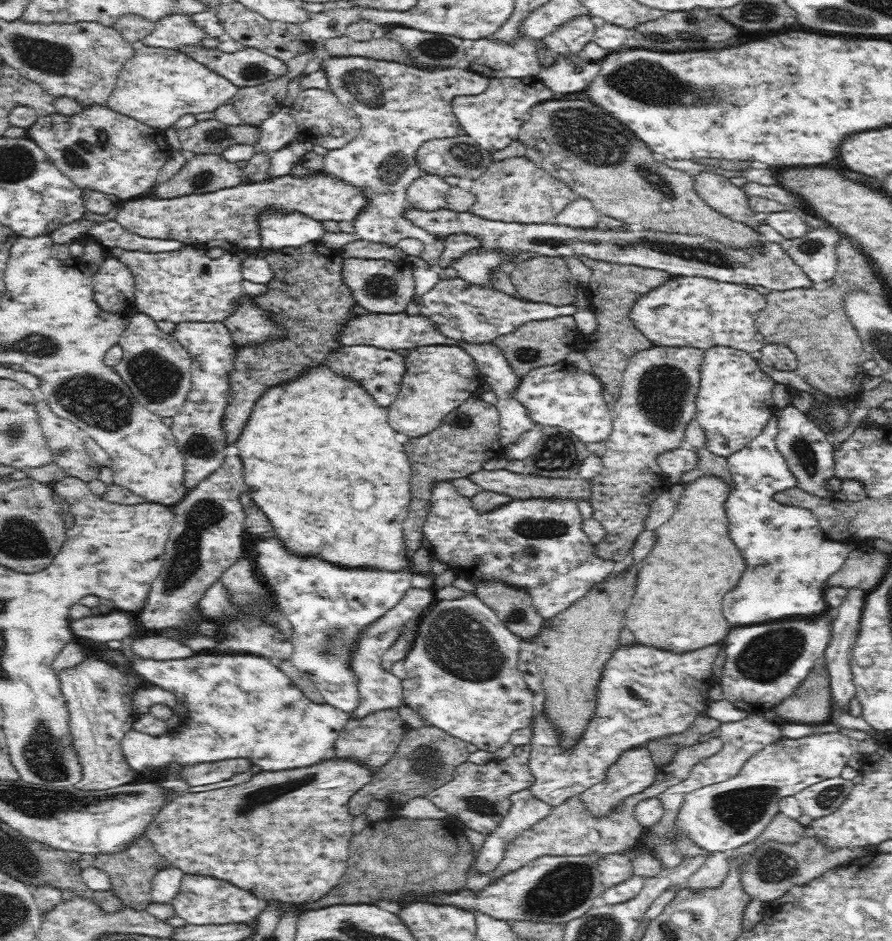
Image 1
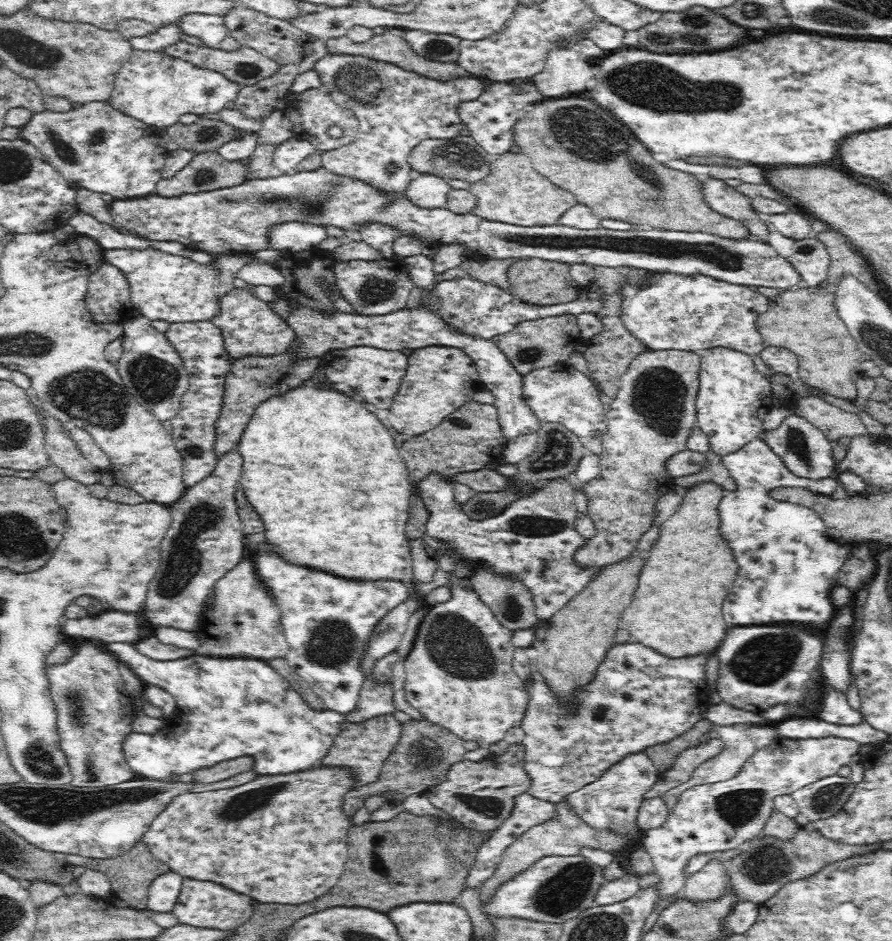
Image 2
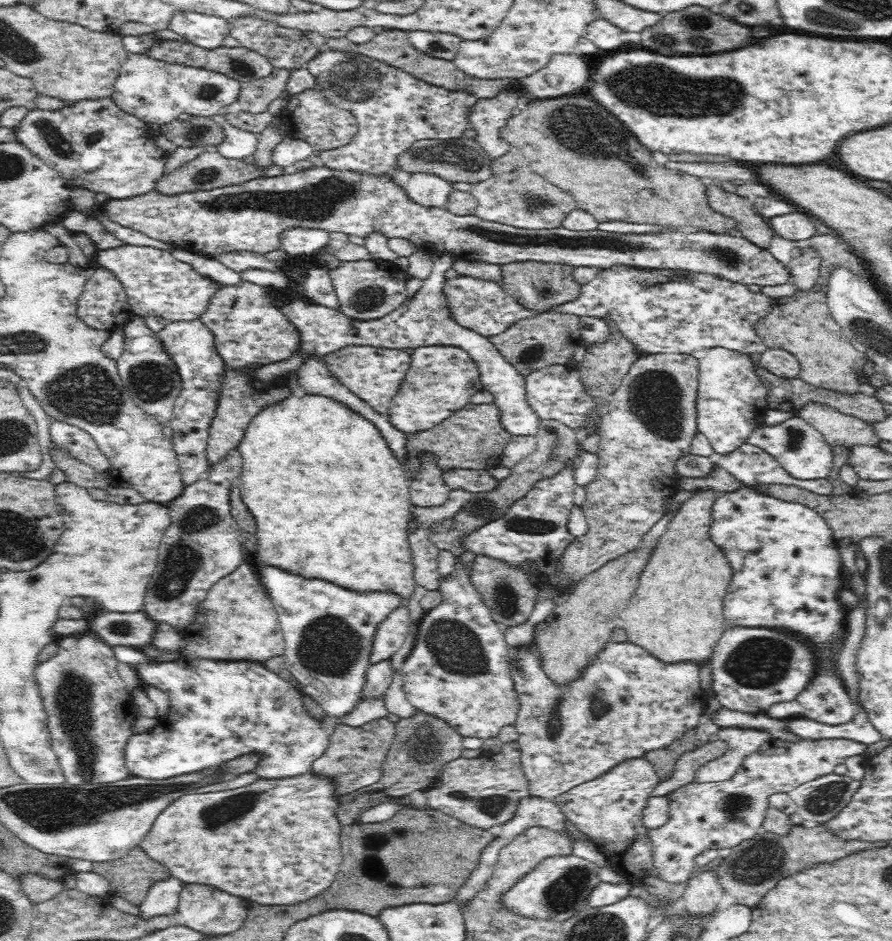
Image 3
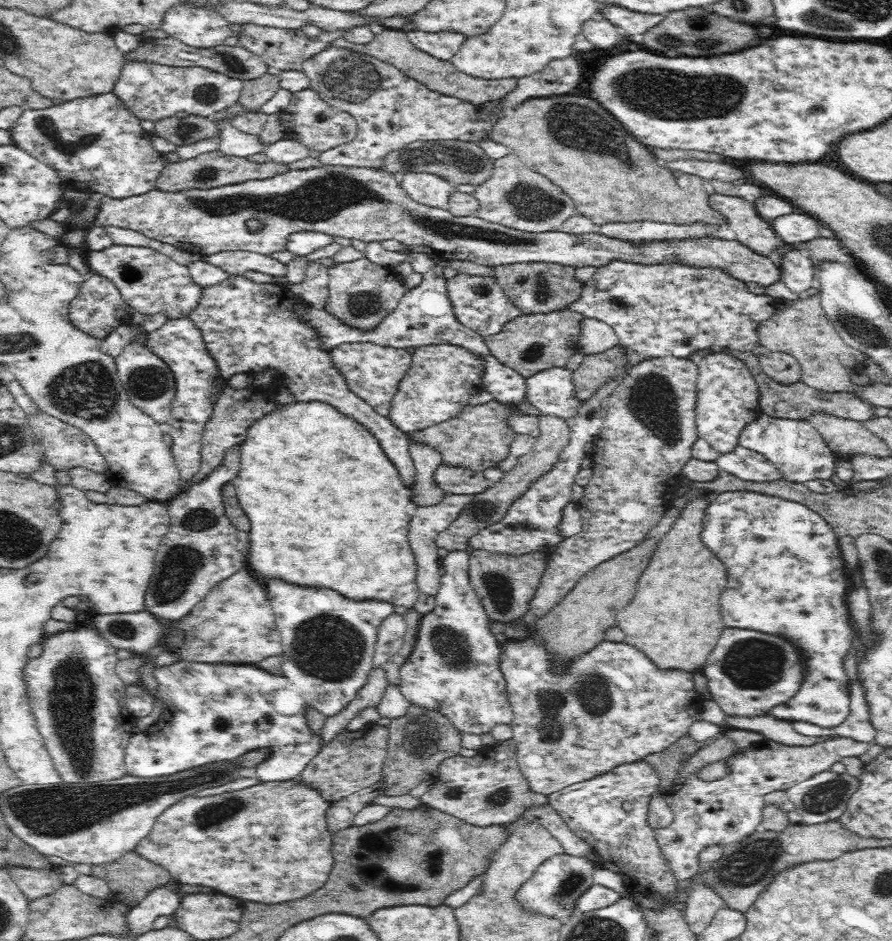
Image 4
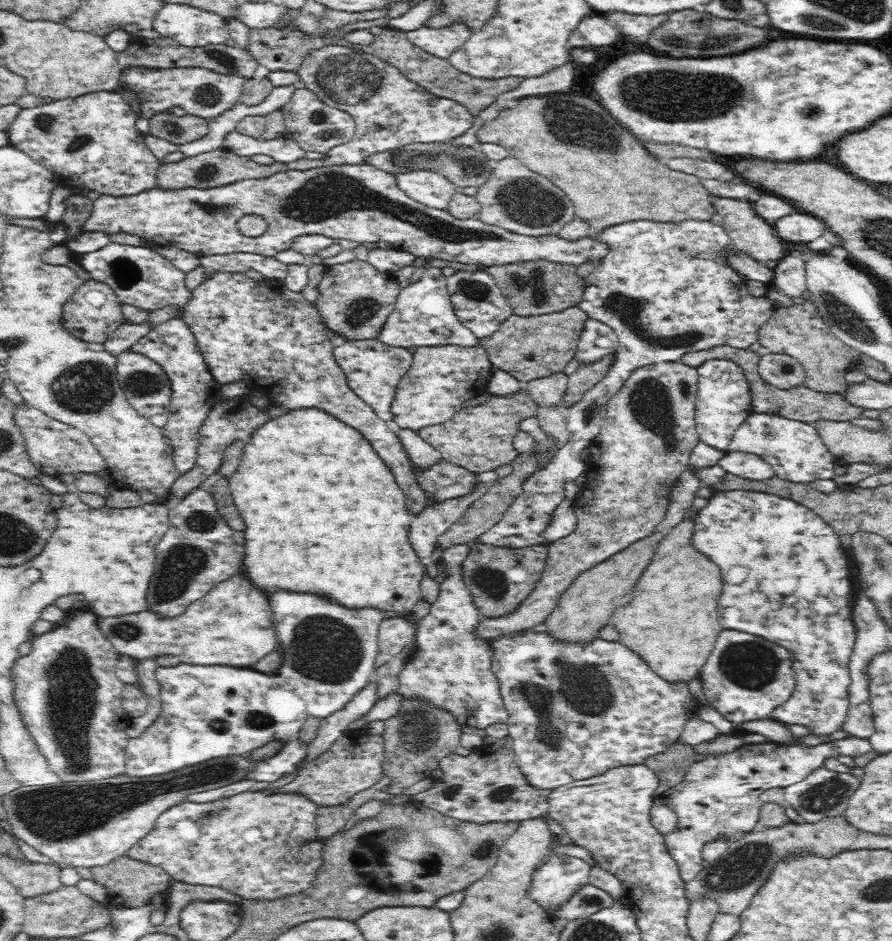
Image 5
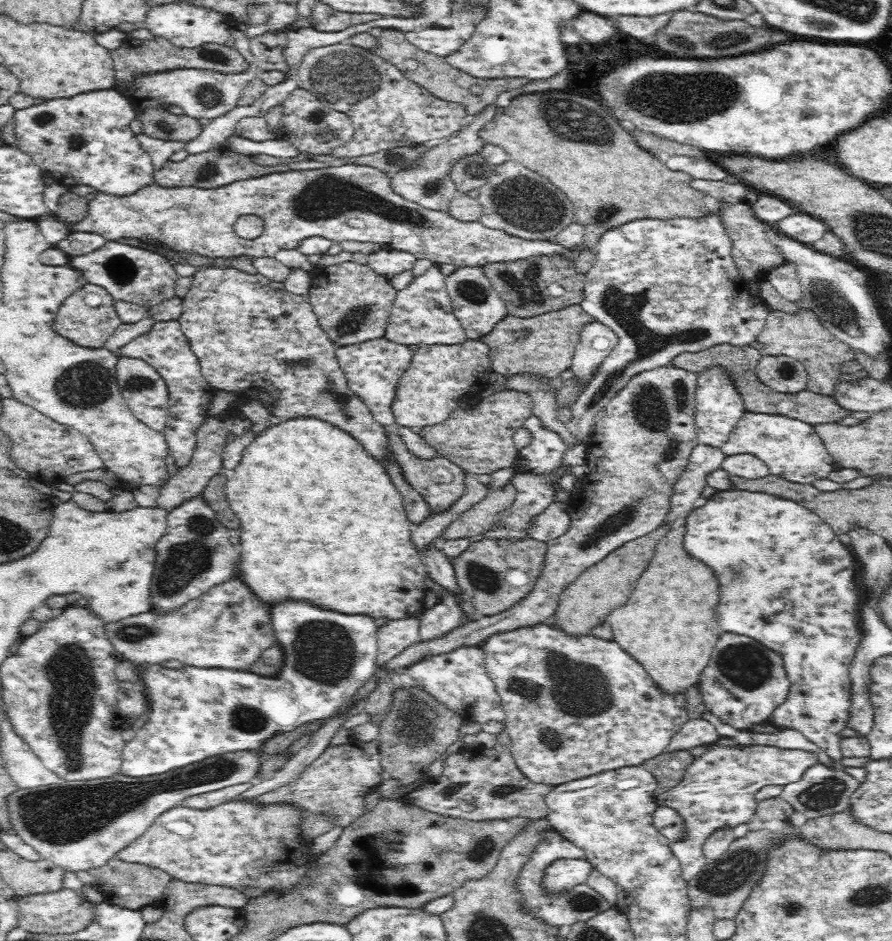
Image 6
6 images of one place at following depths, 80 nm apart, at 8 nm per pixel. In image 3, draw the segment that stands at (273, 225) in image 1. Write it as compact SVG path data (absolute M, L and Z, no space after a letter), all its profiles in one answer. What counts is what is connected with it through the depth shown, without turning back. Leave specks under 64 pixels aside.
M293 228L281 237L282 249L292 257L306 257L320 251L330 242L330 234L314 228Z

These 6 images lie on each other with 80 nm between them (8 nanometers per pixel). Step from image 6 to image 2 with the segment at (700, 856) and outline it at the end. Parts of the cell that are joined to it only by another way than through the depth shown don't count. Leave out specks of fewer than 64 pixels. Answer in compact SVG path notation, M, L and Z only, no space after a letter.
M778 736L778 738L774 739L771 742L770 745L768 745L767 747L761 748L761 750L758 750L754 754L754 756L752 756L750 759L748 759L742 765L742 770L739 770L738 774L734 775L734 778L726 779L725 781L722 781L722 782L715 782L714 784L710 783L710 784L705 784L705 785L698 785L698 786L693 786L693 787L690 787L689 789L686 789L679 796L678 802L675 804L673 810L669 813L668 818L666 819L666 822L664 822L664 824L661 827L642 831L642 837L641 837L640 846L642 846L642 848L646 849L648 851L648 854L650 854L651 860L654 861L655 872L659 875L659 878L660 878L659 892L658 893L661 896L657 898L658 902L656 902L656 906L661 900L665 900L665 899L668 899L668 897L670 897L670 896L674 896L676 894L681 894L682 893L682 888L683 888L683 886L685 884L685 878L687 877L686 874L685 874L686 862L689 862L690 858L693 858L694 856L697 856L697 854L706 854L706 853L718 854L719 852L726 852L726 850L734 850L734 848L740 848L740 847L743 848L744 844L746 844L746 843L750 842L752 839L756 839L758 836L762 835L762 831L763 831L764 825L766 824L766 821L768 820L768 817L775 810L774 799L777 796L780 796L780 795L791 795L794 791L800 790L803 786L806 786L806 785L809 785L810 783L816 782L818 779L826 778L826 777L829 777L830 775L837 775L838 774L838 770L840 770L840 768L842 768L842 766L846 766L846 765L850 764L850 760L852 760L852 757L854 755L860 754L860 750L861 750L861 744L859 742L856 742L856 741L853 741L853 740L850 740L850 739L846 739L846 738L838 738L836 736L828 736L828 737L824 737L824 738L806 738L806 739L800 739L800 740L794 740L794 739L791 739L791 738L784 738L784 737Z

